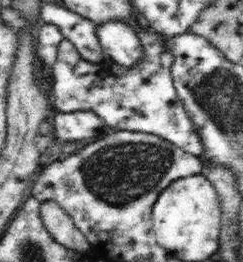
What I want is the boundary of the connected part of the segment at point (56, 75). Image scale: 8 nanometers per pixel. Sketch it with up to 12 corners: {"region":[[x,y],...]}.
{"region":[[166,36],[122,76],[94,71],[62,40],[55,113],[93,111],[113,129],[157,135],[202,159],[174,87]]}

